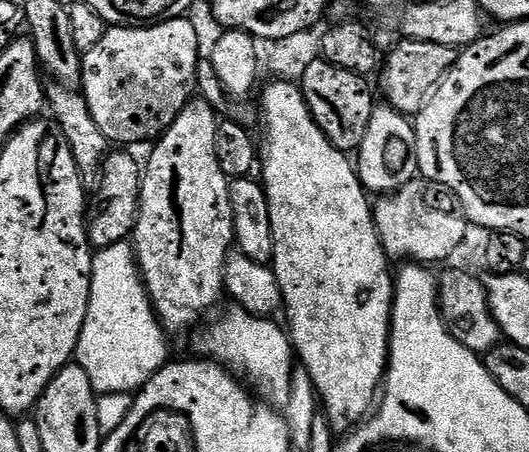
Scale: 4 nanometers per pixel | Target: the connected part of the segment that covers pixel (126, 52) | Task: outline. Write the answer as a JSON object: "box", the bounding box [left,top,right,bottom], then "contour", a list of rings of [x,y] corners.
{"box":[80,17,202,148],"contour":[[[188,17],[154,22],[151,26],[109,26],[103,40],[81,55],[80,93],[91,108],[91,117],[99,124],[99,132],[111,144],[122,142],[122,147],[133,148],[136,142],[149,142],[161,137],[183,112],[197,90],[197,64],[202,61],[201,38]]]}

